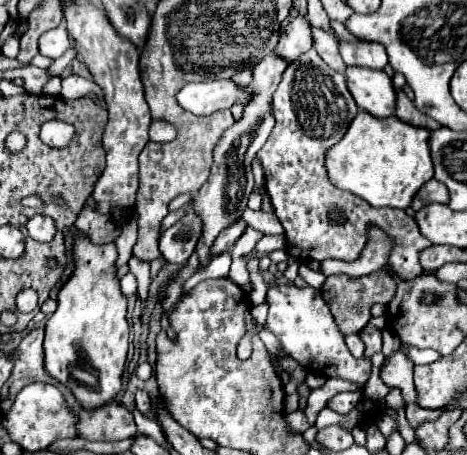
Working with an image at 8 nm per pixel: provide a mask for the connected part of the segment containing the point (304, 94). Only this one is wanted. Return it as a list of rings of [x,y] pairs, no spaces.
[[[308,50],[308,54],[302,54],[296,62],[292,62],[286,68],[286,72],[282,74],[282,82],[278,84],[278,88],[272,96],[272,116],[276,120],[274,130],[272,130],[270,138],[266,140],[266,144],[258,152],[258,158],[262,160],[264,170],[266,170],[266,192],[272,198],[272,206],[274,206],[274,212],[276,212],[280,224],[284,226],[288,254],[292,252],[292,256],[296,256],[300,260],[316,258],[318,262],[322,262],[326,258],[333,258],[344,262],[354,262],[356,258],[360,258],[360,254],[368,242],[368,228],[376,226],[394,240],[388,264],[401,279],[412,280],[422,274],[422,266],[418,260],[420,252],[432,246],[432,242],[428,242],[428,238],[422,238],[422,234],[416,226],[416,220],[412,216],[408,216],[404,210],[396,210],[396,208],[376,210],[376,208],[368,206],[368,202],[364,202],[362,198],[356,198],[356,194],[348,194],[346,190],[332,186],[326,170],[322,170],[324,154],[328,152],[328,148],[332,148],[336,142],[340,142],[340,138],[346,134],[346,130],[356,114],[358,114],[358,106],[356,106],[352,94],[348,92],[346,76],[332,70],[318,56],[316,50]]]

